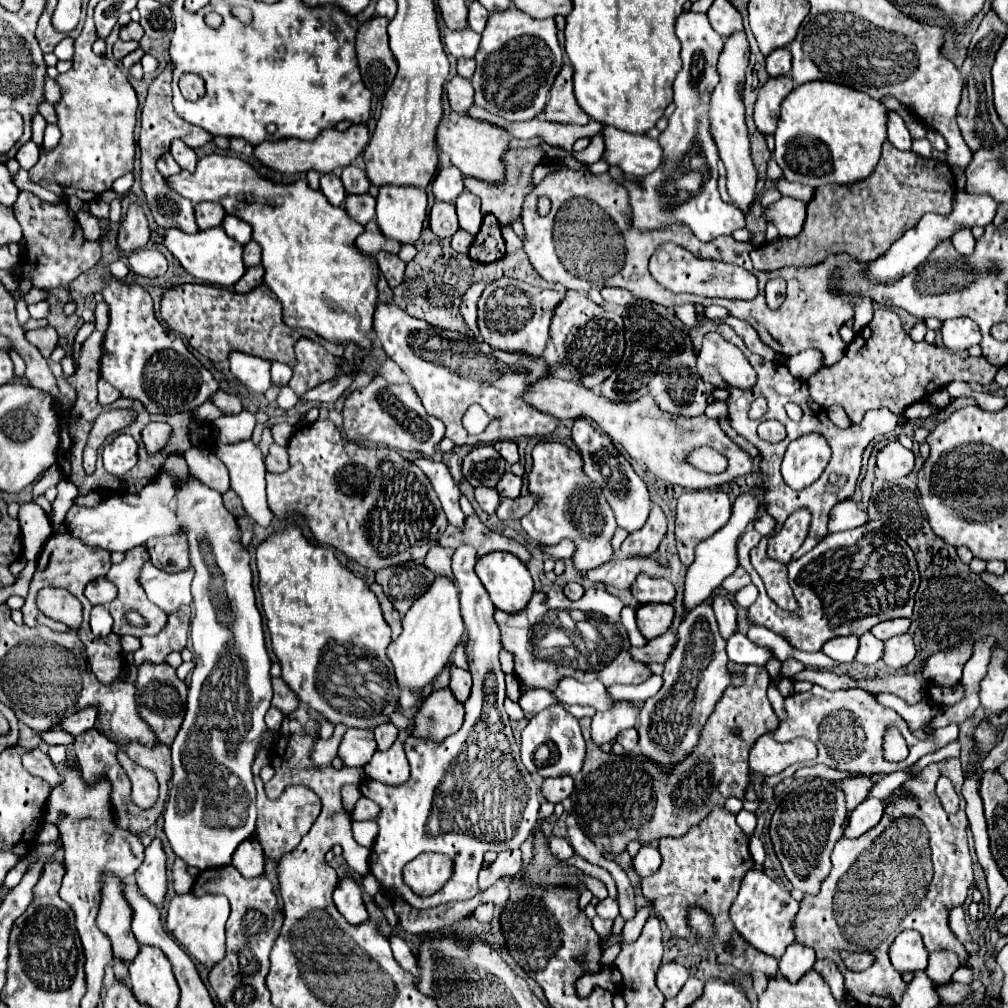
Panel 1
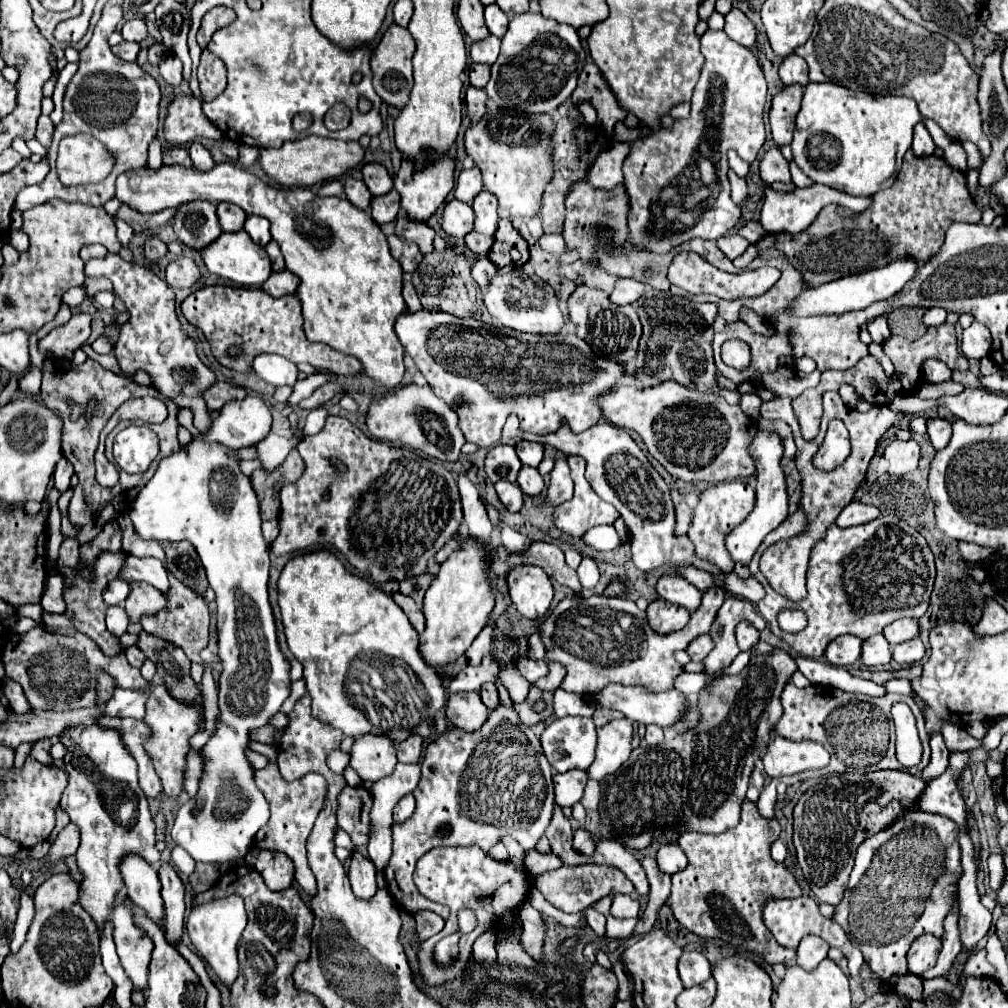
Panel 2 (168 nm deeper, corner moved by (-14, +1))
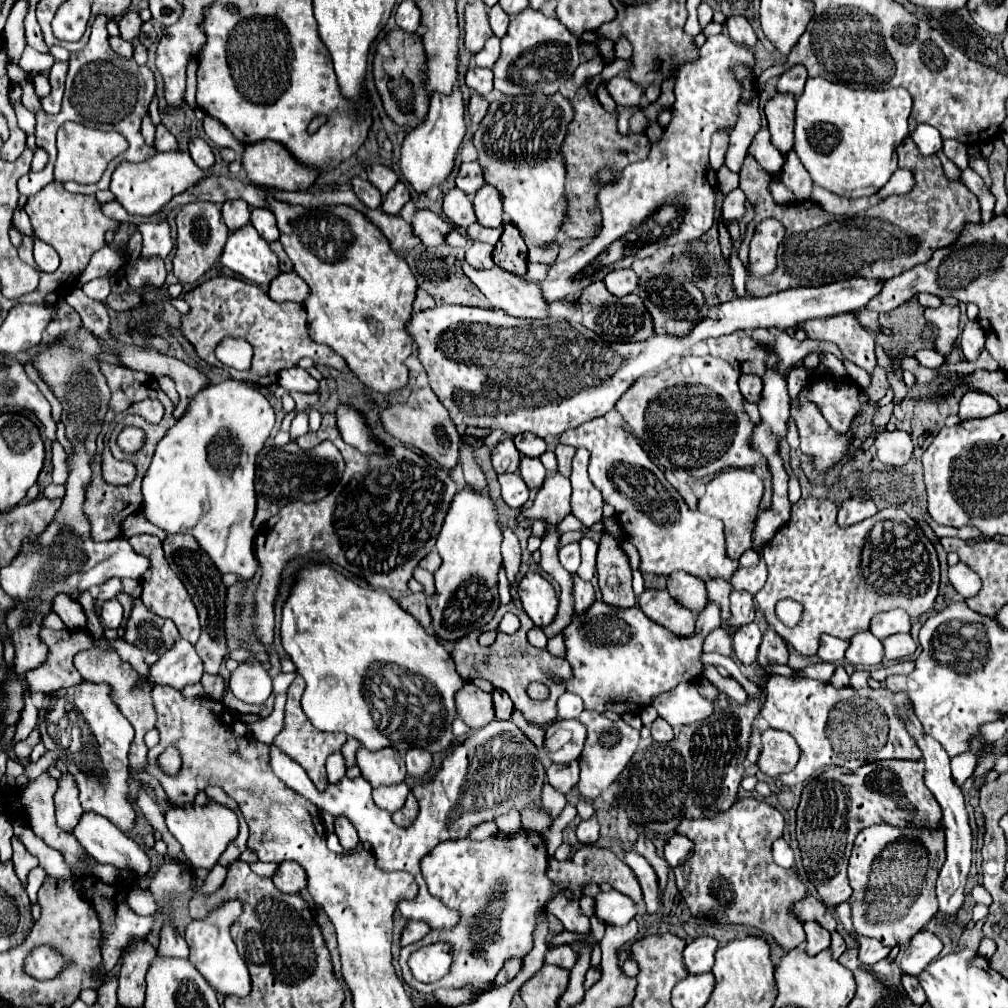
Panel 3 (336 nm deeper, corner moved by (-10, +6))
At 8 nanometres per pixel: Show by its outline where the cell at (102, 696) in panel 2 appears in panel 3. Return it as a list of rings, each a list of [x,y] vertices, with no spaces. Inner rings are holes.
[[[88,648],[88,650],[82,650],[76,654],[74,664],[76,664],[76,670],[82,674],[84,680],[106,682],[112,686],[112,696],[114,696],[118,708],[122,710],[122,714],[130,720],[130,724],[136,730],[134,742],[130,746],[130,766],[134,766],[136,770],[142,770],[142,766],[146,766],[146,752],[148,752],[148,746],[144,742],[144,734],[148,730],[152,730],[154,722],[156,722],[156,710],[154,710],[154,702],[152,702],[152,686],[148,684],[148,680],[142,674],[138,674],[116,652]]]

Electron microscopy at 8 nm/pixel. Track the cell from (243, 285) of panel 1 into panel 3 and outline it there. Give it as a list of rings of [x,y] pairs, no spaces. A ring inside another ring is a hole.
[[[282,272],[270,284],[268,294],[270,294],[270,298],[274,302],[298,302],[298,304],[304,304],[308,294],[310,294],[310,288],[296,272]]]

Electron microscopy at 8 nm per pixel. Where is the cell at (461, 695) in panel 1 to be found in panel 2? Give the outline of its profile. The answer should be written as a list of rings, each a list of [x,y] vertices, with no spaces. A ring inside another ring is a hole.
[[[484,683],[484,685],[480,687],[480,699],[482,699],[482,703],[484,703],[488,709],[494,709],[494,707],[498,707],[500,699],[498,699],[496,685],[494,685],[494,683]]]

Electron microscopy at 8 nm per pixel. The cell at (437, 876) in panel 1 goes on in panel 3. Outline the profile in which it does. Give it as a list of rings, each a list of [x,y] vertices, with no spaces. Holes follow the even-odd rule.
[[[520,828],[516,834],[500,838],[500,836],[490,836],[482,842],[474,842],[470,838],[462,838],[462,840],[446,840],[440,842],[424,860],[422,860],[422,874],[424,880],[428,884],[428,890],[432,896],[440,898],[448,908],[454,908],[460,912],[460,920],[454,928],[450,930],[440,930],[440,932],[430,932],[426,934],[418,944],[420,946],[428,946],[428,944],[436,944],[436,942],[448,942],[452,946],[450,954],[452,954],[452,966],[450,972],[440,978],[438,982],[432,984],[424,984],[424,982],[416,982],[416,978],[412,976],[406,960],[408,956],[414,952],[414,944],[404,946],[400,950],[400,968],[402,968],[402,978],[408,986],[416,988],[418,992],[434,992],[436,988],[444,986],[444,988],[466,988],[472,986],[474,988],[474,998],[472,1002],[478,998],[480,990],[490,984],[496,974],[500,972],[500,968],[504,966],[504,962],[508,958],[522,958],[526,956],[532,948],[534,948],[534,930],[538,926],[538,914],[546,914],[546,906],[548,902],[558,894],[558,886],[546,876],[548,872],[548,854],[546,854],[546,842],[542,838],[542,834],[534,832],[534,830],[524,830]],[[490,906],[490,924],[480,924],[480,918],[484,914],[484,910]]]

